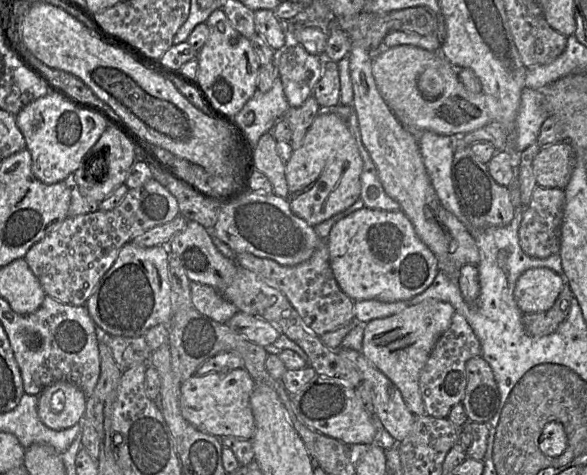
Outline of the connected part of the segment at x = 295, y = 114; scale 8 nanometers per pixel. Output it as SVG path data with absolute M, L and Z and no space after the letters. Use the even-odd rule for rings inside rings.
M311 95L301 106L289 107L284 113L282 118L288 122L292 131L290 144L293 150L300 147L307 130L320 111L321 107L319 103L316 98Z

